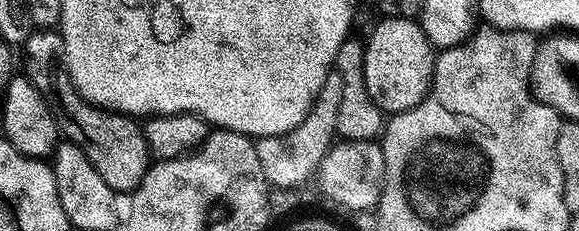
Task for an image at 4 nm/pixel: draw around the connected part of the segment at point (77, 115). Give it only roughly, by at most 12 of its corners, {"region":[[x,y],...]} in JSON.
{"region":[[30,32],[24,76],[114,193],[151,164],[144,128],[84,101],[60,32]]}

